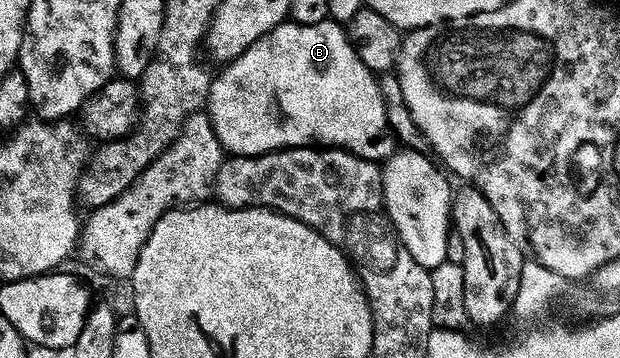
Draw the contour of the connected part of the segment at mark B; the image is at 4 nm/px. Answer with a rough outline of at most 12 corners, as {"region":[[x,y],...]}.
{"region":[[286,22],[213,80],[229,156],[398,150],[347,30]]}

